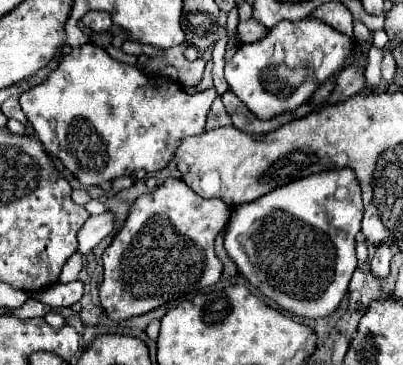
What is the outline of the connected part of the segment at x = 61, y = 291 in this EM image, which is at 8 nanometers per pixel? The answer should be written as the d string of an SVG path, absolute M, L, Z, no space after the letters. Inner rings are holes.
M71 281L71 283L55 283L39 293L33 295L35 299L43 301L49 307L71 307L83 297L83 283L81 281Z

